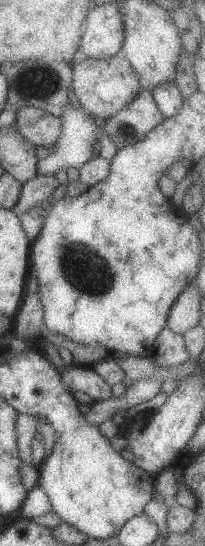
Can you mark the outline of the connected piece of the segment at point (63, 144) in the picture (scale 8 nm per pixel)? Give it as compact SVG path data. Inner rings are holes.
M65 107L60 117L61 135L52 145L51 153L38 158L37 176L55 176L61 169L78 168L95 157L93 141L96 141L99 130L87 114L81 107Z

